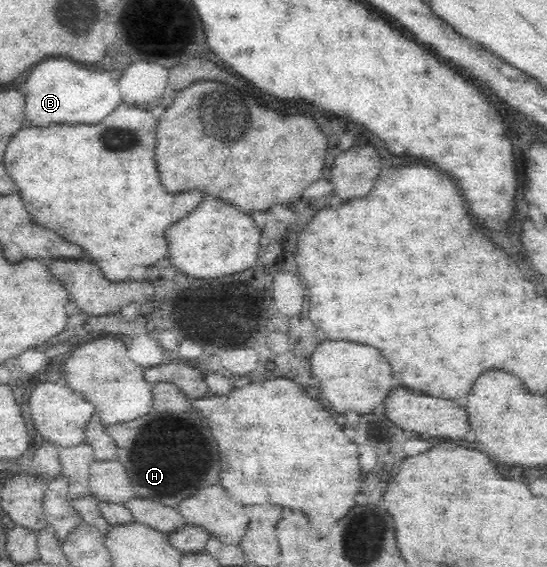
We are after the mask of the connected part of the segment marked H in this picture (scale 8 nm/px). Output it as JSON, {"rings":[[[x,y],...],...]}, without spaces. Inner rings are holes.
{"rings":[[[153,383],[150,394],[152,406],[144,416],[103,429],[116,446],[113,458],[124,466],[135,494],[174,507],[196,490],[218,482],[218,448],[204,418],[173,383]]]}

